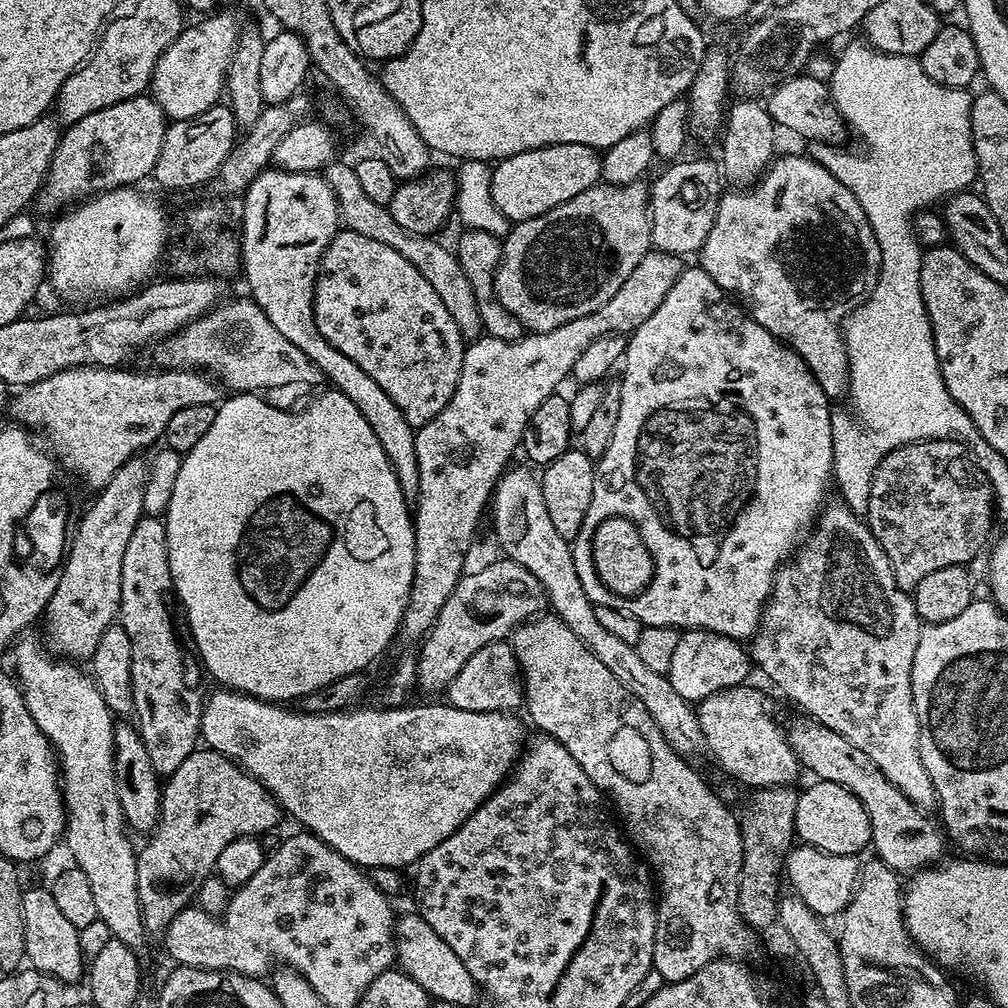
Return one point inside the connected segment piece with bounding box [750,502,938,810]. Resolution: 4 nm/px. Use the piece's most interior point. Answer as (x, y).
(837, 636)

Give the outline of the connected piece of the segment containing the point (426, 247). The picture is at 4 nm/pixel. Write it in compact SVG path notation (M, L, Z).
M337 158L331 164L325 165L322 169L322 175L334 190L336 200L340 203L340 219L343 227L350 232L362 234L365 238L374 238L378 242L383 242L385 246L390 246L402 254L426 278L430 286L438 293L438 298L445 303L446 310L457 323L459 332L466 340L477 339L483 328L481 326L481 315L478 314L478 304L475 301L474 290L471 289L470 280L466 278L464 268L458 262L455 251L444 244L439 244L436 238L432 236L419 236L410 234L394 222L390 210L378 202L374 202L364 193L362 186L358 183L358 174L351 163L343 164L343 159Z

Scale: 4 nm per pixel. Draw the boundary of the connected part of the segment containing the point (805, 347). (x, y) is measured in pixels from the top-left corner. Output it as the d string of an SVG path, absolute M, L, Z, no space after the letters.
M801 154L801 156L777 155L755 184L741 187L739 190L728 191L721 195L714 226L710 226L710 234L706 234L706 242L699 250L699 267L704 268L706 274L710 274L710 278L714 278L714 282L718 282L718 286L723 292L727 292L729 296L739 301L754 318L754 322L758 322L758 326L770 330L770 334L774 334L774 338L778 338L788 347L793 348L804 359L806 366L814 374L818 386L822 386L822 390L828 397L843 397L848 391L848 351L844 345L842 329L853 310L863 304L874 290L880 277L880 263L882 262L878 238L874 238L874 230L870 226L862 206L858 206L858 198L854 198L854 194L850 194L850 190L846 190L846 186L842 186L842 182L838 182L838 178L834 178L834 174L830 174L830 170L826 170L826 166L822 166L807 154Z

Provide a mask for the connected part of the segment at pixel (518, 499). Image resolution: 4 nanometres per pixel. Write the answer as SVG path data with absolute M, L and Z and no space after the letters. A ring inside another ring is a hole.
M516 467L505 469L490 502L490 516L492 512L494 532L503 550L501 553L525 566L537 578L547 607L559 620L566 622L566 626L570 626L570 630L574 630L574 634L578 634L578 638L591 650L594 658L598 658L598 662L602 662L602 666L606 666L606 670L610 670L610 674L614 674L614 678L618 678L618 682L622 682L622 686L626 686L630 694L646 706L646 714L654 718L658 730L662 730L666 742L679 756L687 757L688 752L701 751L700 727L696 725L693 705L684 700L674 686L670 686L665 673L655 672L644 665L634 644L622 642L622 638L615 637L600 625L596 608L586 590L582 590L578 570L574 570L572 545L558 534L558 530L554 530L554 522L550 522L539 479L526 469Z

